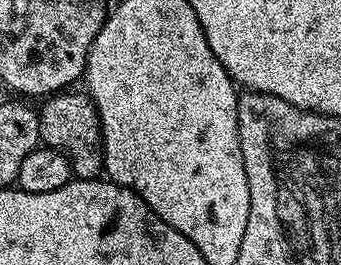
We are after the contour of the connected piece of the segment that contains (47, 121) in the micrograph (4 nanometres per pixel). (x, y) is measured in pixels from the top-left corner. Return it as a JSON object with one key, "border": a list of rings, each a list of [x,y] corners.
{"border":[[[64,90],[62,92],[56,92],[44,99],[42,101],[43,108],[40,107],[38,109],[39,116],[39,132],[40,132],[40,141],[48,148],[56,148],[58,152],[64,152],[69,158],[69,162],[71,163],[72,173],[78,179],[81,180],[94,180],[96,178],[102,177],[104,175],[103,171],[103,131],[99,129],[99,111],[96,110],[94,102],[92,102],[91,97],[87,95],[86,91],[79,90],[79,92],[75,92],[76,90]]]}

